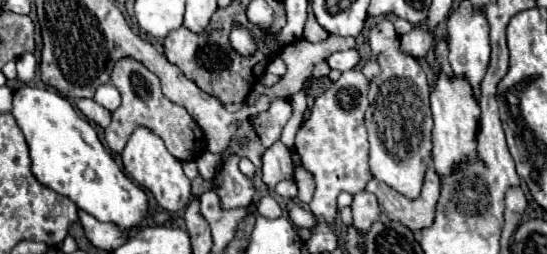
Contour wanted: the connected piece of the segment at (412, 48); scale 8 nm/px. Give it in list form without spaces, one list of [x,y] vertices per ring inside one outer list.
[[[427,22],[413,28],[409,34],[403,34],[399,38],[399,44],[401,44],[401,52],[405,52],[407,56],[423,58],[433,46],[433,36],[431,32],[427,32]]]

